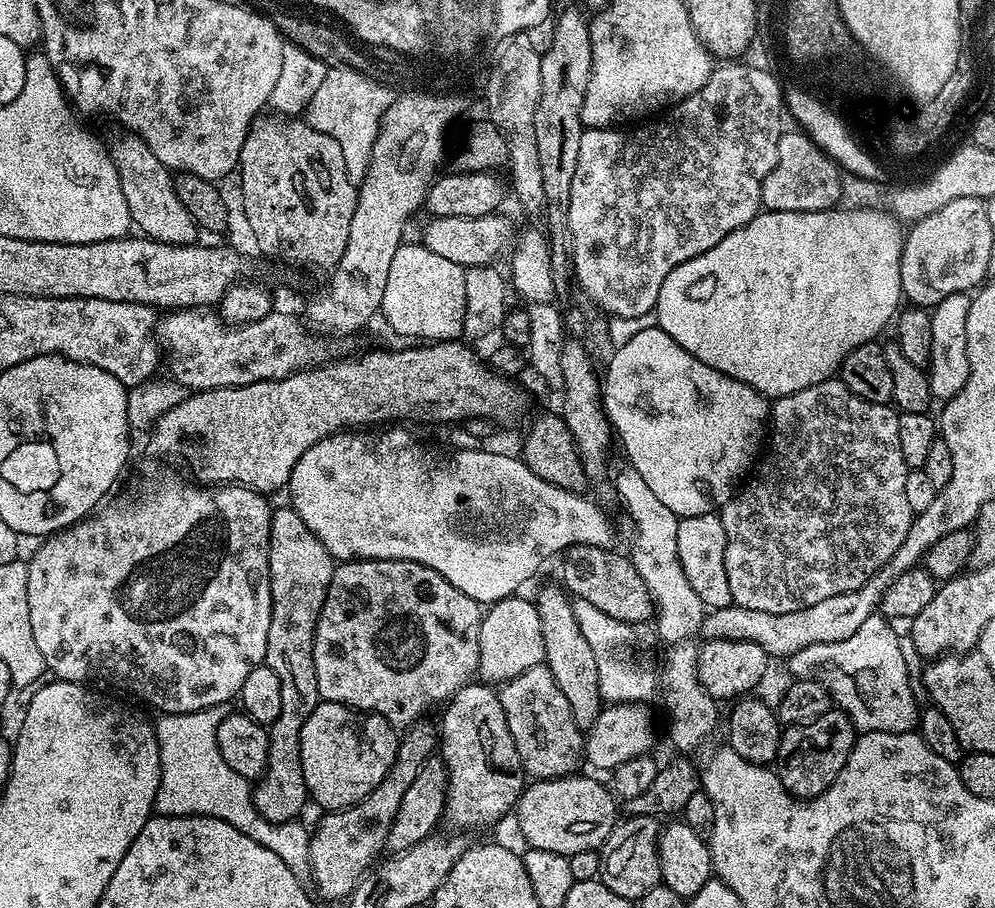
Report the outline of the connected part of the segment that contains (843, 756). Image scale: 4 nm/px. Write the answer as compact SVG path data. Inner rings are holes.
M839 710L826 711L809 724L794 724L785 727L780 733L780 745L774 761L777 778L780 779L786 791L797 800L812 800L815 796L820 796L834 782L842 766L846 766L852 753L852 747L856 744L857 735L857 729L853 728L851 718Z

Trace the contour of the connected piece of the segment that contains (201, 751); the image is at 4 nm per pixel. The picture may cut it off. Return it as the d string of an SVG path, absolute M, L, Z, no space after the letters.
M203 708L197 712L187 712L186 714L164 714L159 717L160 721L155 721L154 727L156 729L156 737L158 738L158 750L160 751L160 785L156 791L155 811L161 816L213 816L222 822L230 822L230 826L234 826L234 830L242 830L242 834L246 834L246 838L254 838L254 842L266 846L266 850L271 850L273 854L278 854L278 858L282 858L282 862L286 862L286 866L290 866L290 870L295 876L307 877L309 875L310 842L312 841L309 829L304 829L300 825L301 821L299 819L275 824L258 814L258 810L254 806L254 798L252 797L253 785L246 778L242 778L242 774L238 774L238 770L234 770L234 766L230 766L230 762L226 762L226 758L222 758L222 750L218 748L218 726L224 721L224 717L225 713L220 708Z

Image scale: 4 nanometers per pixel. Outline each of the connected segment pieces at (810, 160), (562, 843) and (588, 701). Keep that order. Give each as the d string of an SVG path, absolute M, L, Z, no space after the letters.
M795 131L780 133L778 162L774 162L774 170L770 170L762 182L761 205L770 212L826 212L835 209L841 203L841 167L807 133Z
M580 775L536 780L520 793L514 817L528 848L554 850L554 854L569 857L599 849L606 842L618 823L617 797L605 785L604 789L594 777Z
M559 583L556 584L542 585L534 595L538 622L542 622L544 663L548 665L550 674L554 674L554 682L558 682L558 690L562 690L566 702L570 702L574 722L581 730L587 730L594 726L602 707L598 690L598 658L594 658L590 642L586 642L574 619L573 597Z

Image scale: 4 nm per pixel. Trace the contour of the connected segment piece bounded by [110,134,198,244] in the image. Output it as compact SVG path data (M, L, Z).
M120 134L116 140L117 148L111 149L110 155L114 166L118 170L118 182L122 186L122 194L126 197L126 206L130 210L130 218L133 225L138 229L141 228L143 235L150 240L157 240L163 244L195 244L198 237L198 225L194 218L190 218L190 214L186 210L186 206L182 206L182 202L178 202L178 194L176 193L176 185L174 183L173 173L162 162L158 162L158 158L154 158L154 154L140 140L139 136L131 134Z

